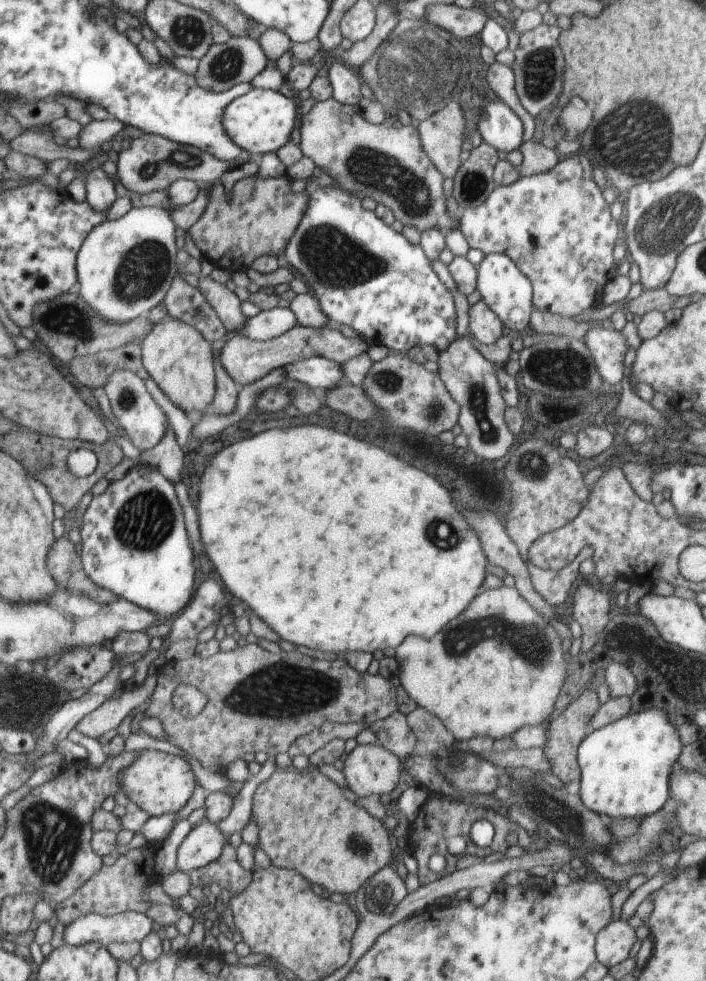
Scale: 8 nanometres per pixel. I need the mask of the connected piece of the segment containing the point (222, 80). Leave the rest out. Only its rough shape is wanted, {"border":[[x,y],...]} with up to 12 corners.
{"border":[[231,36],[199,60],[200,88],[223,93],[267,68],[260,43]]}

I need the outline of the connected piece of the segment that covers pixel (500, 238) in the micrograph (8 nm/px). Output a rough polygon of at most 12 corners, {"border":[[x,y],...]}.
{"border":[[582,152],[461,211],[539,311],[602,301],[622,223]]}

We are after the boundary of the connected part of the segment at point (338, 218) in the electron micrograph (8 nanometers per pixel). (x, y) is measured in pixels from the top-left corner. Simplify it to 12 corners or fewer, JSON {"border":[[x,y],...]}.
{"border":[[306,181],[284,249],[327,327],[408,351],[456,340],[420,245]]}

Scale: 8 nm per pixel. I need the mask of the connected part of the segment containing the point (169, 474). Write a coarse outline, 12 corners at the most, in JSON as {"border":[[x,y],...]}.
{"border":[[169,424],[160,442],[139,464],[180,481],[184,449]]}

